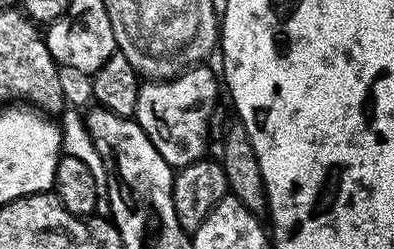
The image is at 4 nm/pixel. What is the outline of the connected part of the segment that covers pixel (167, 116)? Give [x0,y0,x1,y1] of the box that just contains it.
[135,66,222,170]

